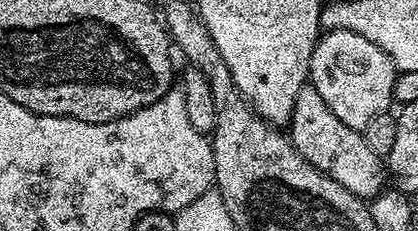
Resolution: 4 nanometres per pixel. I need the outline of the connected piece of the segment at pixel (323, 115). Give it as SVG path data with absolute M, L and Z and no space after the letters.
M311 84L300 88L300 93L296 96L296 108L292 108L288 137L296 152L300 152L300 156L304 156L308 164L332 176L336 184L348 188L348 192L352 192L357 198L369 200L382 193L383 159L372 152L372 148L368 148L359 131L345 126Z

